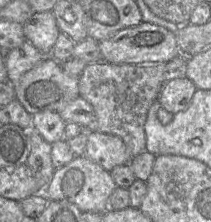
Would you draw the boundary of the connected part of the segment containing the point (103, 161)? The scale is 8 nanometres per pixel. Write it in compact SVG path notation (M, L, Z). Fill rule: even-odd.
M87 131L88 140L84 156L107 171L128 164L132 158L123 140L116 135Z

